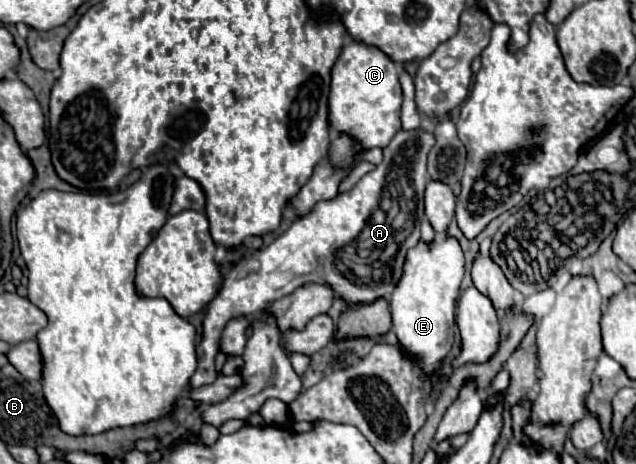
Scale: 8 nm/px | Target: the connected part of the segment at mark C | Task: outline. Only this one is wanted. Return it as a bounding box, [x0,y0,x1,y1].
[330,39,402,147]

